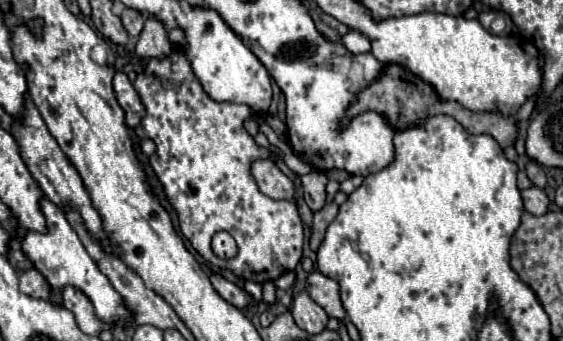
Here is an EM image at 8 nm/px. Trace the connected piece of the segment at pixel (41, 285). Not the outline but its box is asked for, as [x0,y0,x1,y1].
[19,268,51,298]

